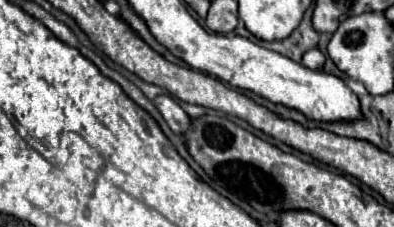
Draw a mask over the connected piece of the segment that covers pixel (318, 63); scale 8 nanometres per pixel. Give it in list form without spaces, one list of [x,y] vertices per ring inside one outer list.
[[[313,48],[313,50],[309,50],[305,56],[303,56],[303,64],[307,66],[307,68],[311,68],[311,70],[323,70],[323,64],[325,64],[325,56],[317,50],[317,48]]]

